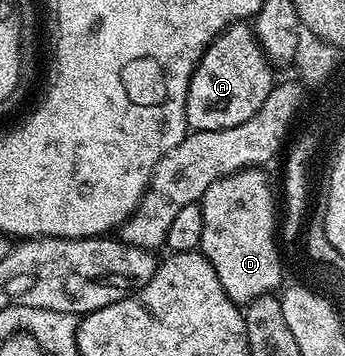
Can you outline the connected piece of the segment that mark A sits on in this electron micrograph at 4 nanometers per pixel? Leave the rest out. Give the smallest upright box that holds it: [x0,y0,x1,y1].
[188,21,274,131]

